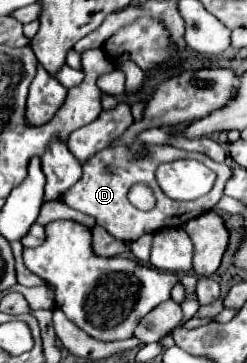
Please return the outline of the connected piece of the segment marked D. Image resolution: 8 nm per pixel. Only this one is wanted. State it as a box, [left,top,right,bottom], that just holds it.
[61,146,231,242]

